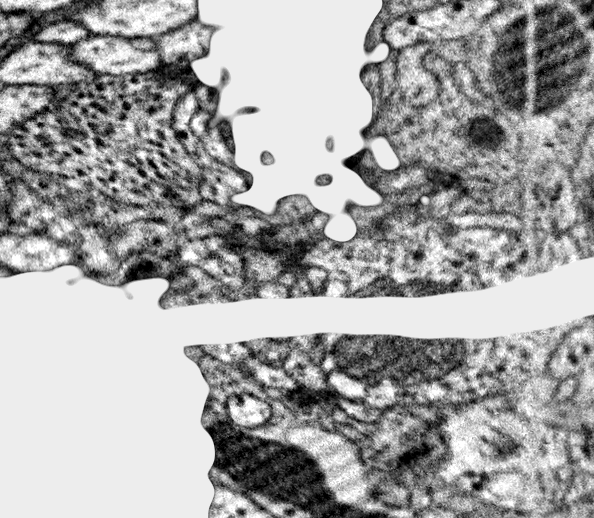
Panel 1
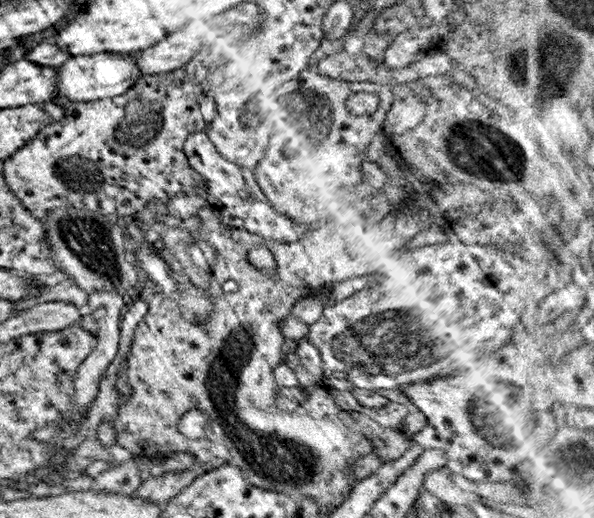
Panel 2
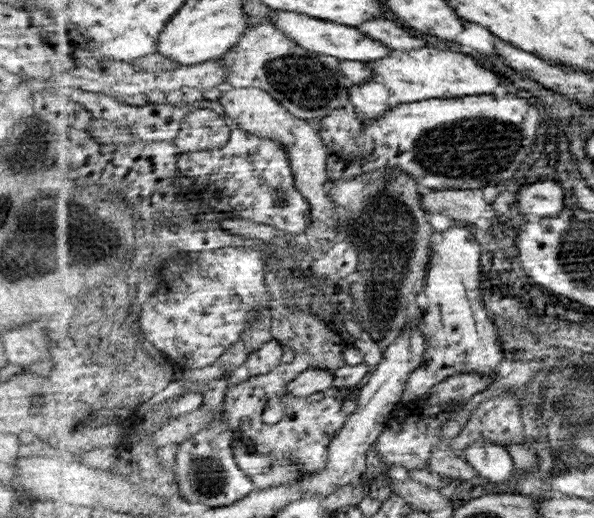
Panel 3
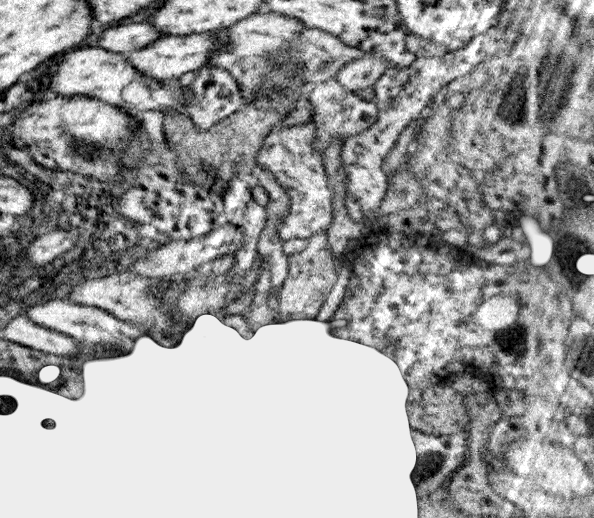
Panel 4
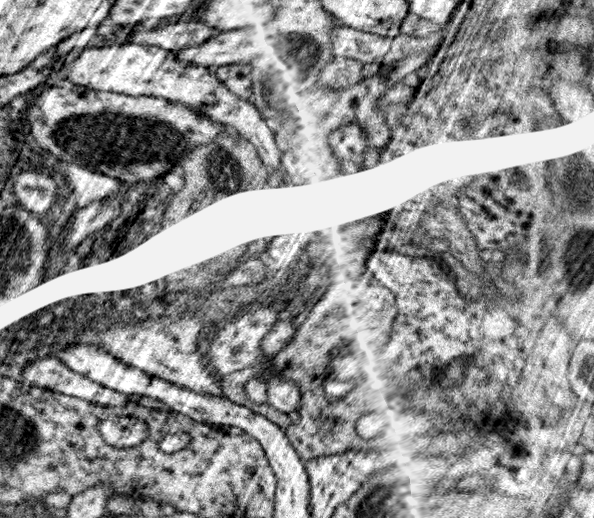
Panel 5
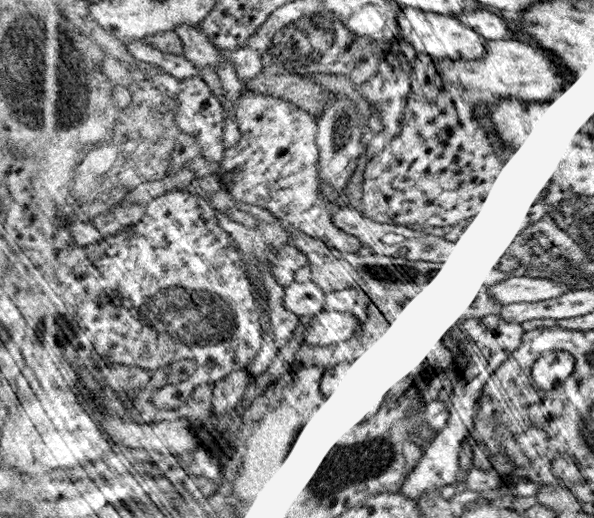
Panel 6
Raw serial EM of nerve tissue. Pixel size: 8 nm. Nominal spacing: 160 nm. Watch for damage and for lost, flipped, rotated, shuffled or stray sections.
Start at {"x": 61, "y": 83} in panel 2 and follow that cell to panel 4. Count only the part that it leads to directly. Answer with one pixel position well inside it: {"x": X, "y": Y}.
{"x": 169, "y": 57}

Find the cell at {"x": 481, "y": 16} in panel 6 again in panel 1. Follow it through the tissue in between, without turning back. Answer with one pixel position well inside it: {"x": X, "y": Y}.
{"x": 68, "y": 32}

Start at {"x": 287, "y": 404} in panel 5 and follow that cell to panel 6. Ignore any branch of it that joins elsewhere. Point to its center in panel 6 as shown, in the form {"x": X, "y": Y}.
{"x": 334, "y": 327}

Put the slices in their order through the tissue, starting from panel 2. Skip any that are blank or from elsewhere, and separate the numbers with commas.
2, 1, 6, 4, 5, 3

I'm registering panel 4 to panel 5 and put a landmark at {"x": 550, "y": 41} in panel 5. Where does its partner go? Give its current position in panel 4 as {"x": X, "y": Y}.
{"x": 564, "y": 74}

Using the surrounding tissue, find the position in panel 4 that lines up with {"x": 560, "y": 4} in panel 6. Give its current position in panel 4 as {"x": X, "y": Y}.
{"x": 23, "y": 9}

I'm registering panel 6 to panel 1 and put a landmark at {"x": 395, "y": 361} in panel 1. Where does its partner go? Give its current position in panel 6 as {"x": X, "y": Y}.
{"x": 185, "y": 322}

